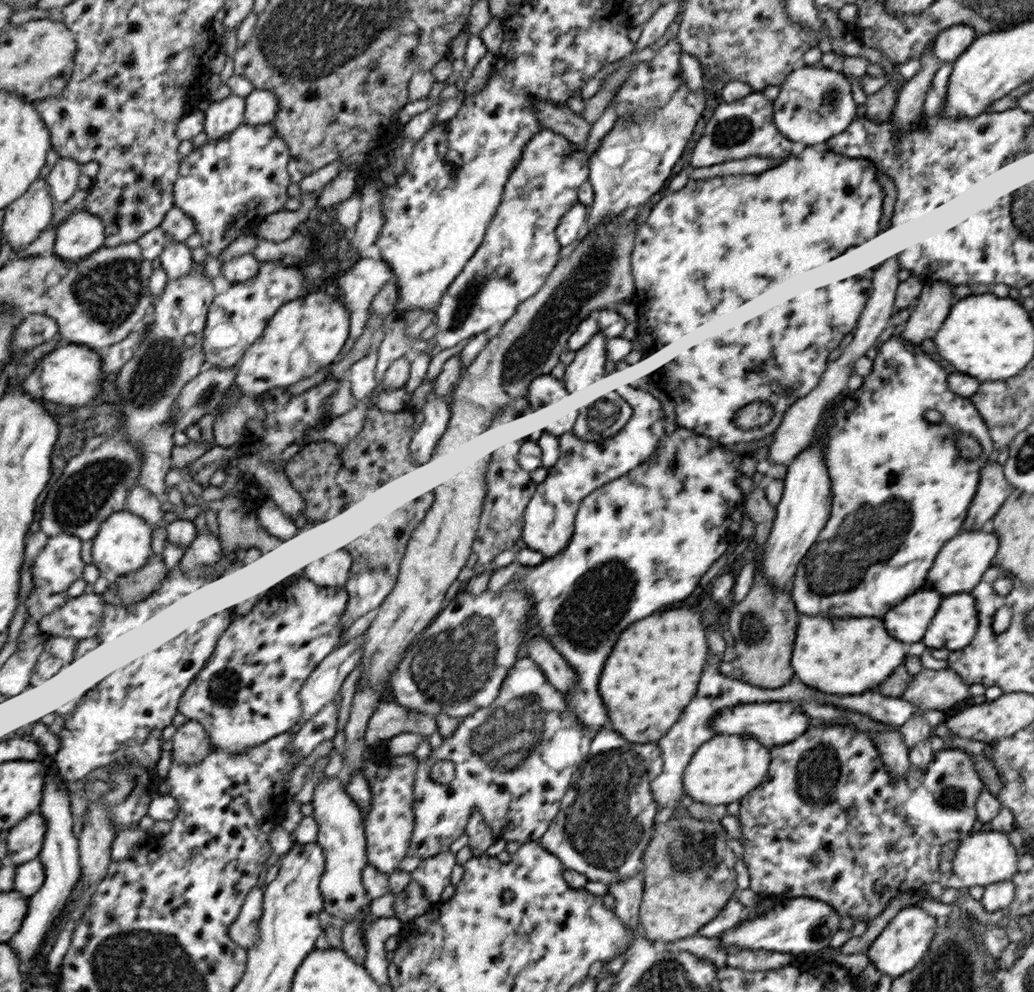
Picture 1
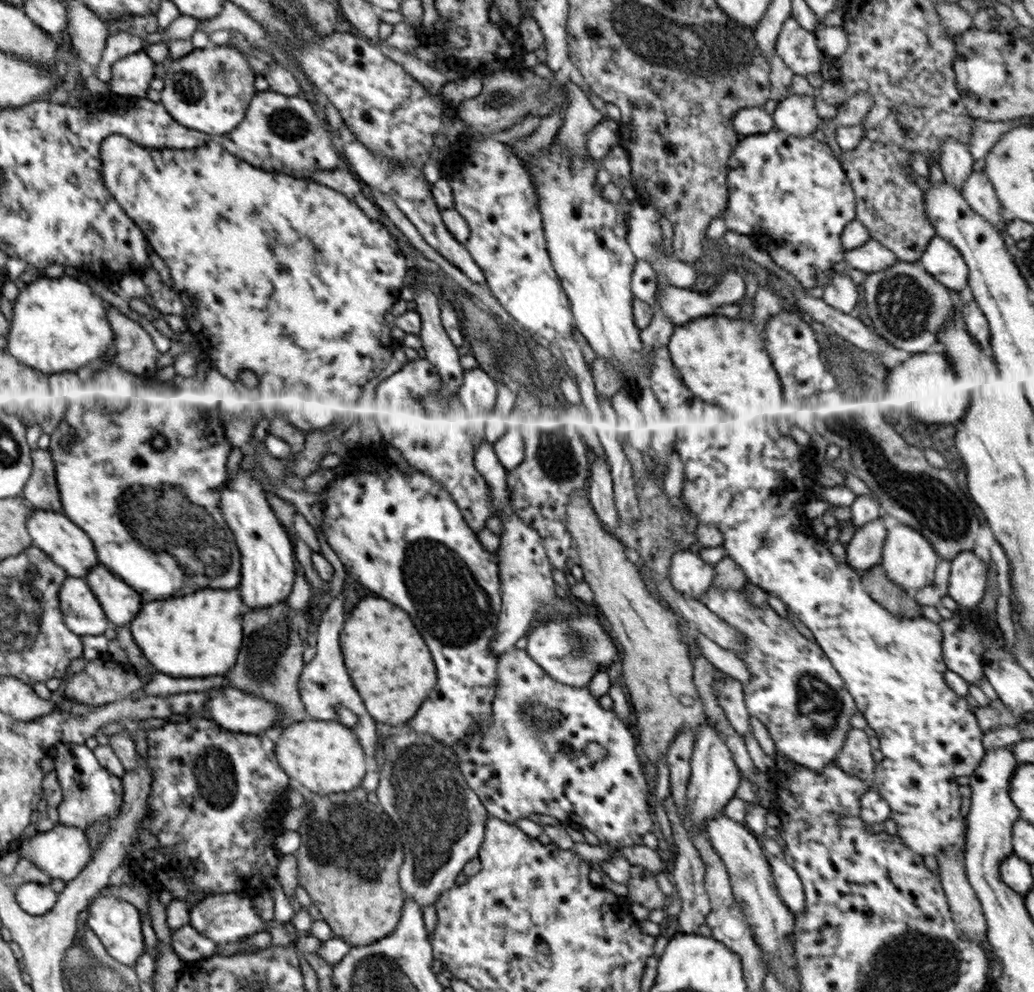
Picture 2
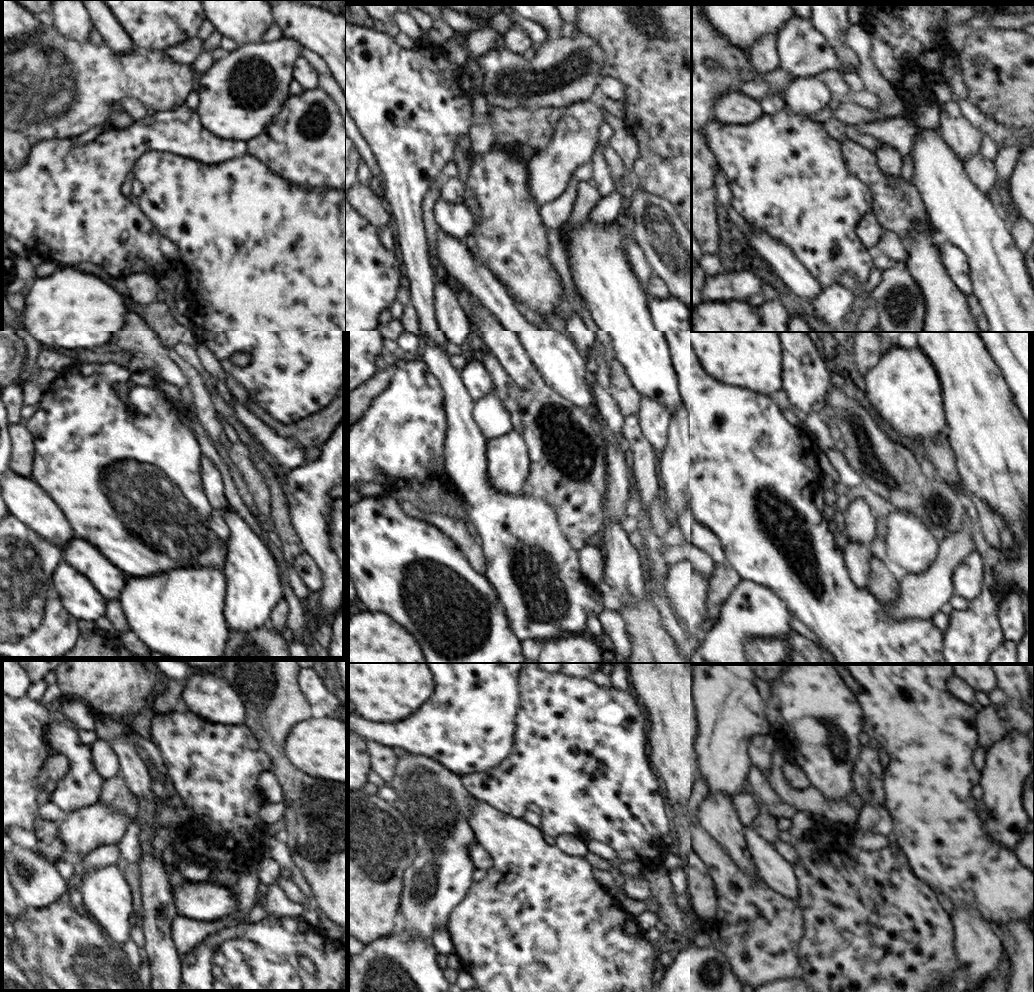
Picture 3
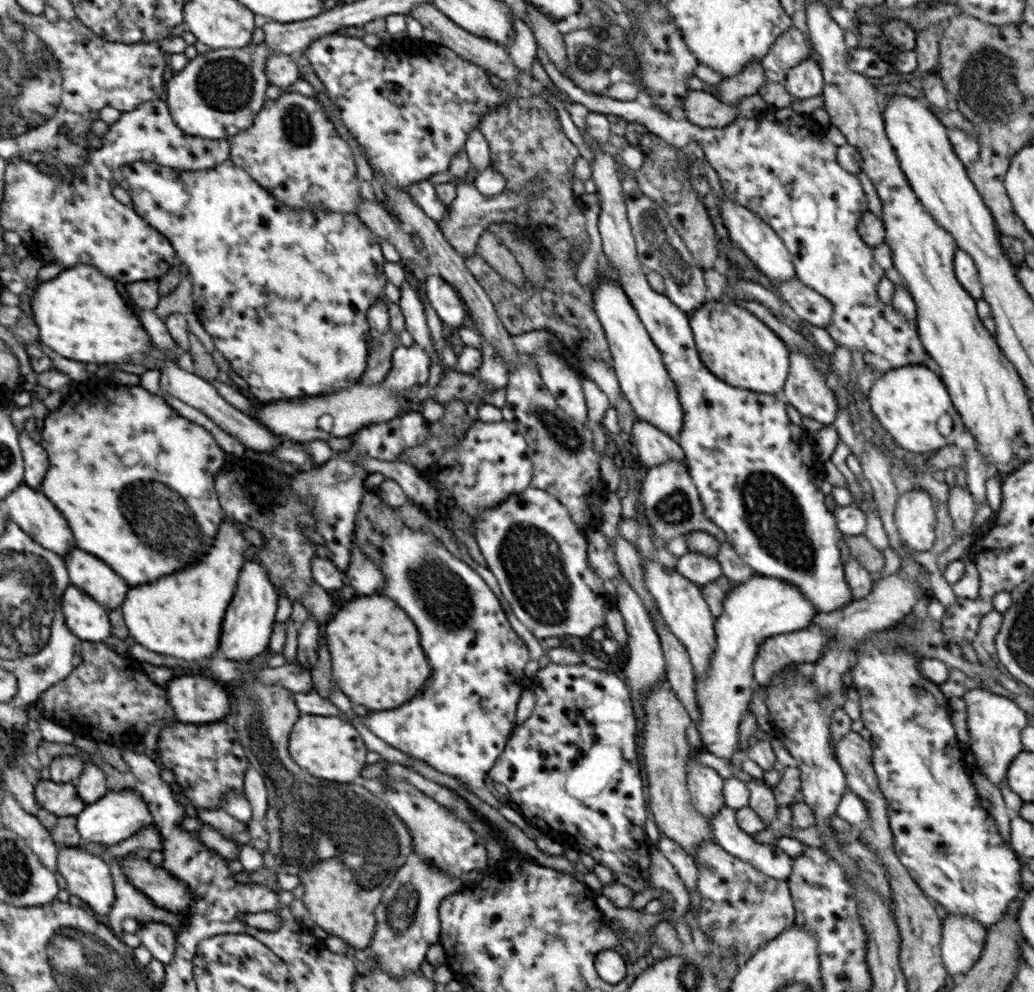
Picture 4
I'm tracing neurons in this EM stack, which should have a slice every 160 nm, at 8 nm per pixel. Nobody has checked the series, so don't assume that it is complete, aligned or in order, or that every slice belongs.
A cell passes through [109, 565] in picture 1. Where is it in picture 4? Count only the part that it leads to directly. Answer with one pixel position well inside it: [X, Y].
[915, 518]

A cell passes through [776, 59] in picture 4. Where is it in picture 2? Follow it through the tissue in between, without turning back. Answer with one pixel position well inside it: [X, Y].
[798, 48]

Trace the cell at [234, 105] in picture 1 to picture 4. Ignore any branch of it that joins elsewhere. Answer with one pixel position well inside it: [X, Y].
[805, 81]

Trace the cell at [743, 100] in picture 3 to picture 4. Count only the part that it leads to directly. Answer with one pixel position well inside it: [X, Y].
[703, 109]

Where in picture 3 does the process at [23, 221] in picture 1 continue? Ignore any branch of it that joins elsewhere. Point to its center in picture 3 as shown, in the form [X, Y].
[981, 169]

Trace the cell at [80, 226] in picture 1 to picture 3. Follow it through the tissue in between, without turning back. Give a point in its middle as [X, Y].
[953, 258]

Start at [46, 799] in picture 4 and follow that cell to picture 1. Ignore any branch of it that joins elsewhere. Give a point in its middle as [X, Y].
[826, 823]

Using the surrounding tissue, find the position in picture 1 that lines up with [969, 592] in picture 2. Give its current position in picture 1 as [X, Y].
[60, 566]

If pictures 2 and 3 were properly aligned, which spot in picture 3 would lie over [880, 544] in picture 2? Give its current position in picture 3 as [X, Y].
[878, 542]

